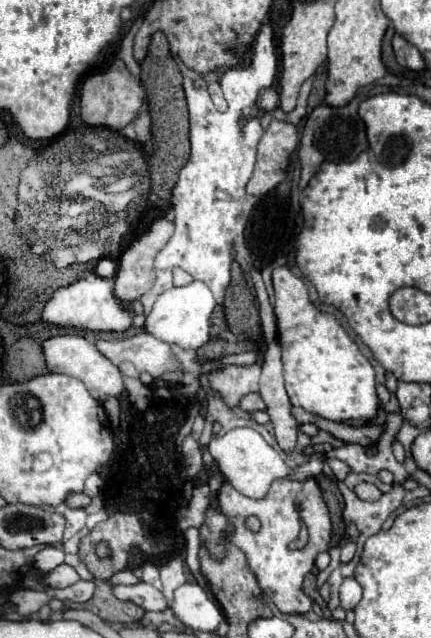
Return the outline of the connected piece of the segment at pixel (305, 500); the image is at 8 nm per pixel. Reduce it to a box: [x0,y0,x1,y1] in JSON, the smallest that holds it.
[218,477,332,615]

